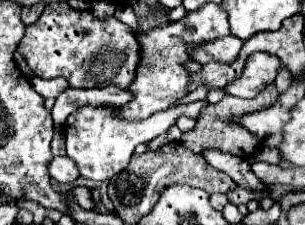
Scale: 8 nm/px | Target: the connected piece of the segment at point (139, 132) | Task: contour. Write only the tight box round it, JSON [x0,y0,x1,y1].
[64,101,208,181]

